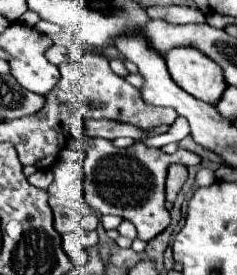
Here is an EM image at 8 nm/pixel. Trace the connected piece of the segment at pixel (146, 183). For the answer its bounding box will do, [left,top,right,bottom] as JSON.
[78,137,200,241]

